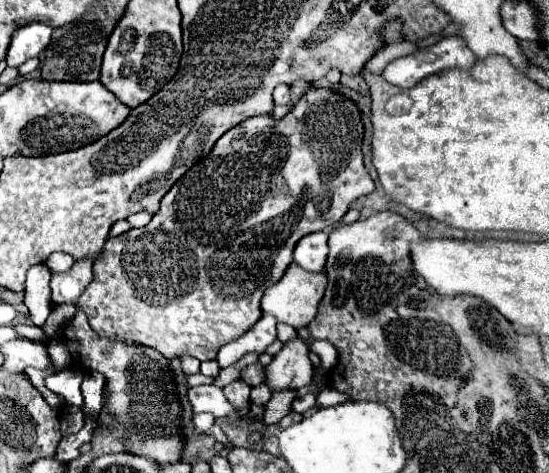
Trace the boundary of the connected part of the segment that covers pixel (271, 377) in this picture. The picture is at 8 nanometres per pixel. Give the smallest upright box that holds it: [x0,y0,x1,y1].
[266,339,312,393]

